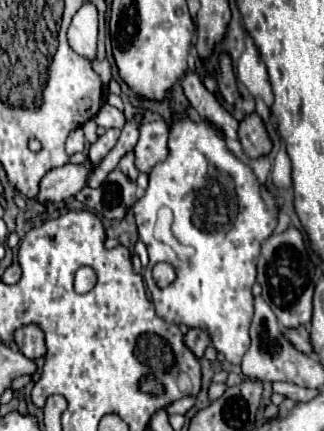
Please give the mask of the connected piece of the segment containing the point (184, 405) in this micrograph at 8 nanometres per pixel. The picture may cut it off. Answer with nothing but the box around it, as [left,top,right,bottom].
[166,396,194,414]

